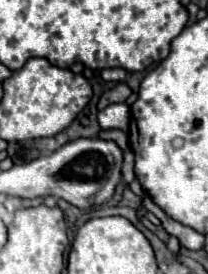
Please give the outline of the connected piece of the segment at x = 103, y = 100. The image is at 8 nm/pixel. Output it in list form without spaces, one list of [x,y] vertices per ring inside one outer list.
[[[117,83],[113,89],[105,91],[99,97],[99,109],[105,109],[111,103],[125,103],[125,99],[131,95],[131,89],[125,83]]]

